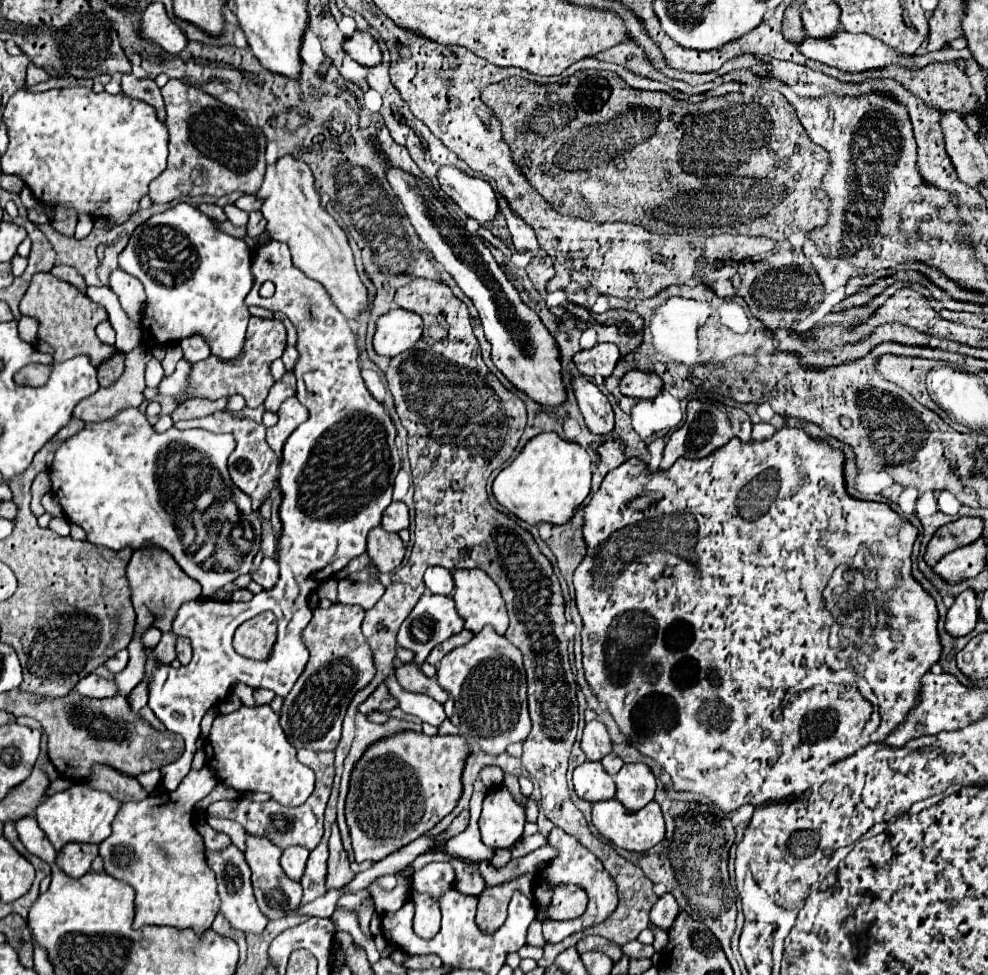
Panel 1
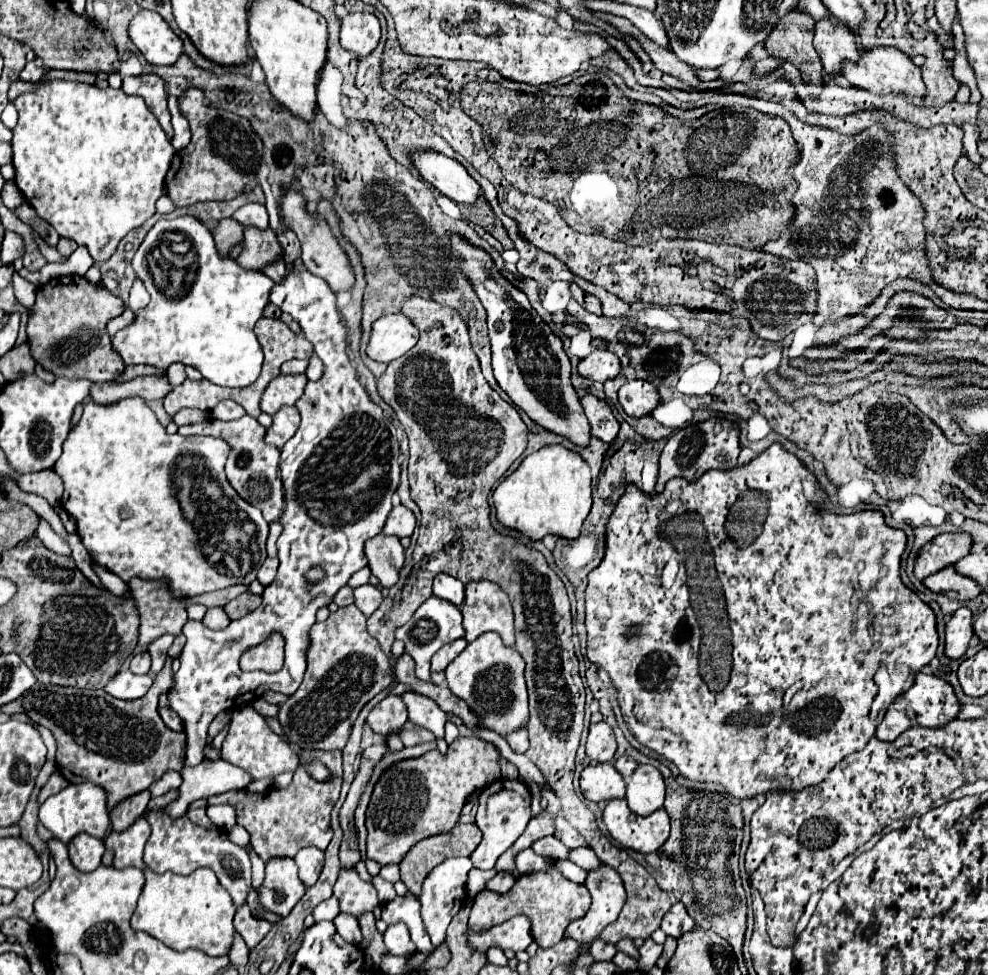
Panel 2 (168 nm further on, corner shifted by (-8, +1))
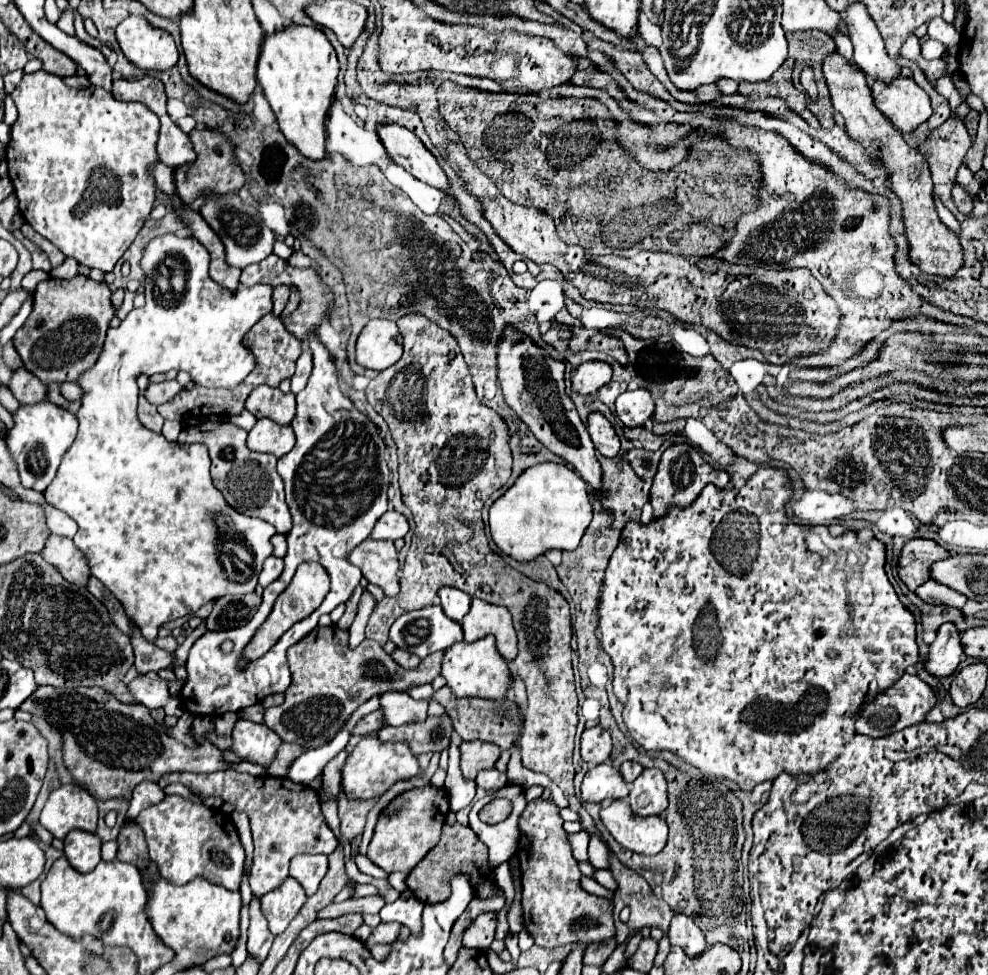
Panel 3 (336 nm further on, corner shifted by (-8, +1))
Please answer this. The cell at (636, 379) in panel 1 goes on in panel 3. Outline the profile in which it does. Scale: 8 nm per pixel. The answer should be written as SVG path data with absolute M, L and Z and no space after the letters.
M637 388L633 392L623 392L617 402L615 402L615 410L617 410L617 416L619 420L633 428L633 426L643 426L645 420L649 420L653 416L653 410L655 410L655 404L653 404L653 398L649 394L649 390L645 388Z

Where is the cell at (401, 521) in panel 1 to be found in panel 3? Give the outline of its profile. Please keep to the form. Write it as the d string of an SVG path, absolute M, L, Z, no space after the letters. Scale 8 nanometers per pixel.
M387 510L377 520L377 526L373 528L371 538L373 540L397 540L397 538L405 538L407 532L409 532L407 518L399 514L397 510Z

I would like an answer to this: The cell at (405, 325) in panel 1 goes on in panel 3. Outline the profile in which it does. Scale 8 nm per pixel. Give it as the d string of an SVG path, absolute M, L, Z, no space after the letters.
M375 318L357 338L357 364L371 370L385 370L403 354L401 334L395 322Z

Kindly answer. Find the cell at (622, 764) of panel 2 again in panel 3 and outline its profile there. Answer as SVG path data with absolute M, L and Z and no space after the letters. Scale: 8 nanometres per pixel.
M623 762L621 764L621 774L623 774L625 782L633 782L641 772L643 772L643 766L637 762Z

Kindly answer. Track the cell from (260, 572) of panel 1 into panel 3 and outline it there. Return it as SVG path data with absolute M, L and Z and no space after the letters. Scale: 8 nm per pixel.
M269 556L263 564L263 570L259 574L259 584L265 588L269 586L273 580L277 580L281 576L281 570L283 570L283 560L277 558L277 556Z

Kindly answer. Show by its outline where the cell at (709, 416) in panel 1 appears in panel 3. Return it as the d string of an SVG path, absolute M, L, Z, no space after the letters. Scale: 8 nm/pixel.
M673 444L669 446L659 462L659 470L655 474L653 486L651 486L651 506L653 506L653 514L655 516L663 516L667 512L669 504L677 504L677 506L689 506L689 502L693 502L693 498L697 498L697 494L703 490L703 486L707 484L715 484L719 488L727 486L729 482L729 474L721 468L713 468L711 464L707 464L701 456L701 452L689 444Z

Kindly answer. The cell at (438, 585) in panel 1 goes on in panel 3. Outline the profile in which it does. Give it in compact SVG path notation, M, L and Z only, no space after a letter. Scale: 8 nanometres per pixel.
M443 586L443 588L439 590L439 598L441 598L441 606L443 606L445 614L447 614L451 620L461 622L463 616L469 612L471 598L469 598L463 590L459 590L459 588Z

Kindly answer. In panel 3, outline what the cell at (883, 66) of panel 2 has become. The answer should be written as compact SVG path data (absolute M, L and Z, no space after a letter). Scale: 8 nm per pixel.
M897 76L891 84L873 82L875 106L903 132L913 132L931 116L931 100L913 78Z

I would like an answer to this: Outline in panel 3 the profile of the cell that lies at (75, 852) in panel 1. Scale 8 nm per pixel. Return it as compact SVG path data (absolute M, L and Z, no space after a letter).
M71 830L65 838L65 856L77 872L91 872L101 862L99 836L85 830Z

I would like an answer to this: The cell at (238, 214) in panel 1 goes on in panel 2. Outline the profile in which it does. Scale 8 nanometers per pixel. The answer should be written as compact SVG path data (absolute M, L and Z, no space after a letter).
M233 218L221 220L211 232L213 232L213 238L217 242L217 252L221 254L221 258L227 258L231 248L243 240L243 230Z

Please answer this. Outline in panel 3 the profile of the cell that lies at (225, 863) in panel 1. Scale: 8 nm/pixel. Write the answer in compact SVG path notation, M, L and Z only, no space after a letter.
M165 796L163 802L145 808L137 816L137 824L145 832L149 858L169 882L181 886L201 876L223 888L239 890L245 850L231 816L223 814L221 810L211 810L203 804L193 804L183 796Z

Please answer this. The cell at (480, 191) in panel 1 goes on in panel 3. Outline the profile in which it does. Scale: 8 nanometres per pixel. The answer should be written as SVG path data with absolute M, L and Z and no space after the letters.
M379 126L379 138L391 160L403 166L417 180L439 190L449 188L449 178L439 166L437 158L417 136L411 134L411 130L405 130L403 126Z

